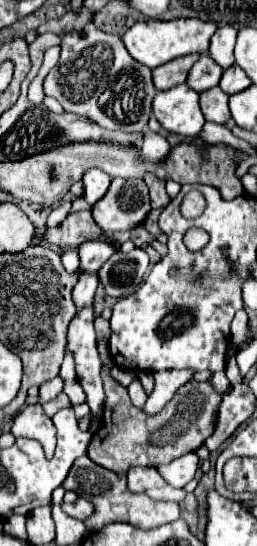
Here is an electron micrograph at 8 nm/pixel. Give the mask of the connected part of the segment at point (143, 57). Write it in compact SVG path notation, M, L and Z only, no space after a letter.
M197 18L147 20L147 22L135 22L123 34L123 44L137 62L141 62L149 68L157 68L161 64L167 64L167 62L179 58L179 56L205 54L209 50L209 40L215 34L215 30L217 30L217 26L213 22L203 22Z

